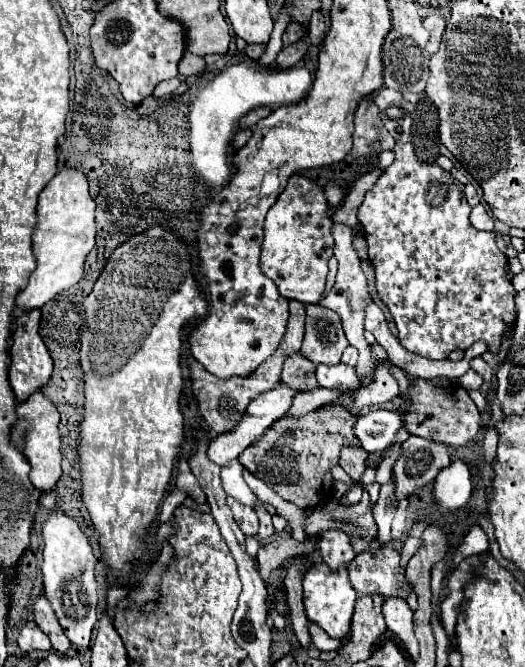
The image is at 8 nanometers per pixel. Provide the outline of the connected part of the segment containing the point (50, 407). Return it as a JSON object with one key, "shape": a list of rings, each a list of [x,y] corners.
{"shape":[[[35,391],[27,401],[17,405],[19,423],[13,431],[15,443],[25,443],[25,455],[31,463],[31,481],[39,491],[53,489],[61,477],[61,435],[59,435],[59,411],[57,407],[41,393]]]}

